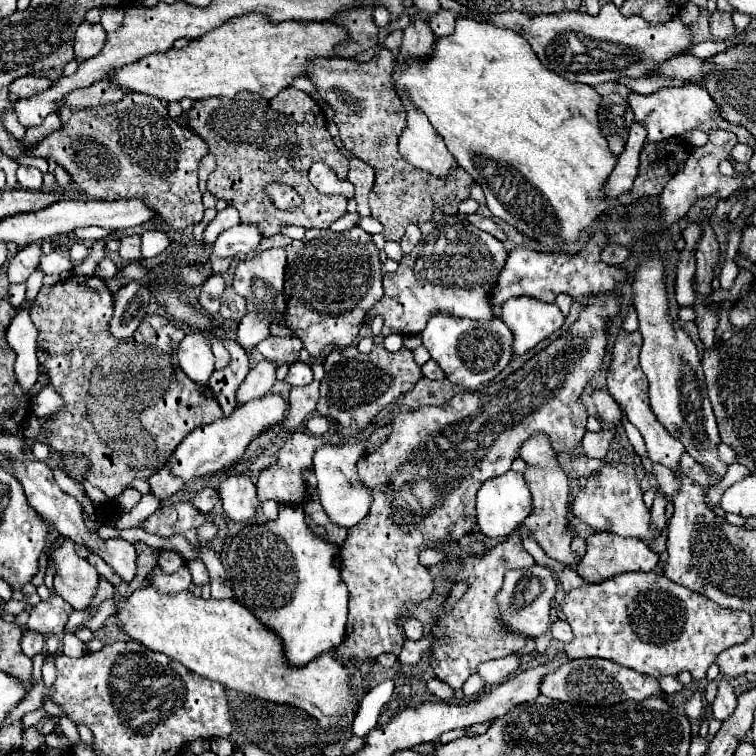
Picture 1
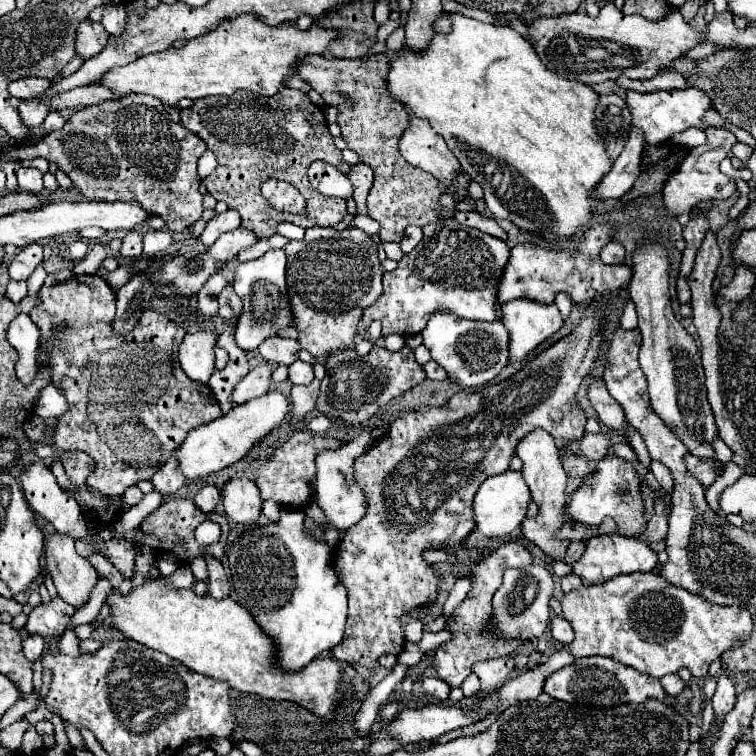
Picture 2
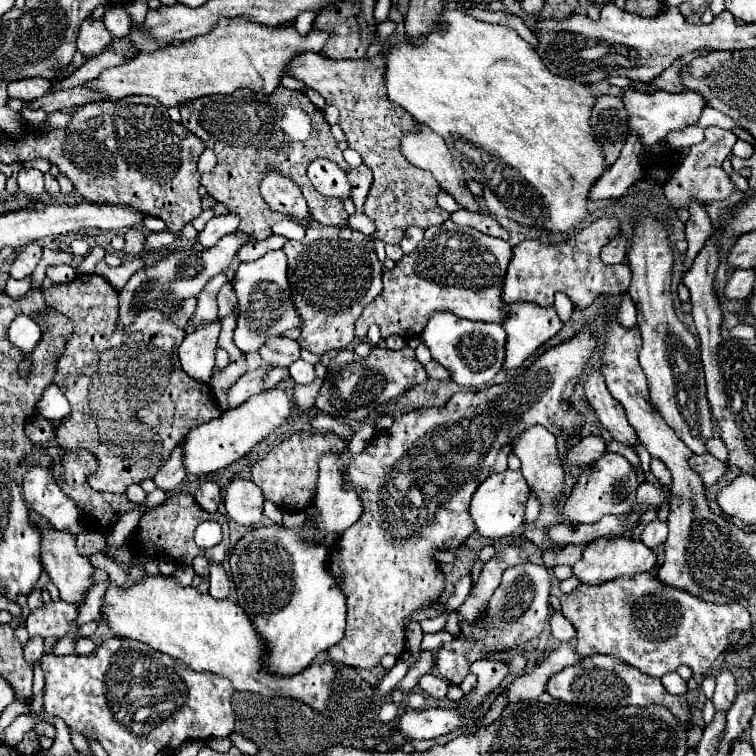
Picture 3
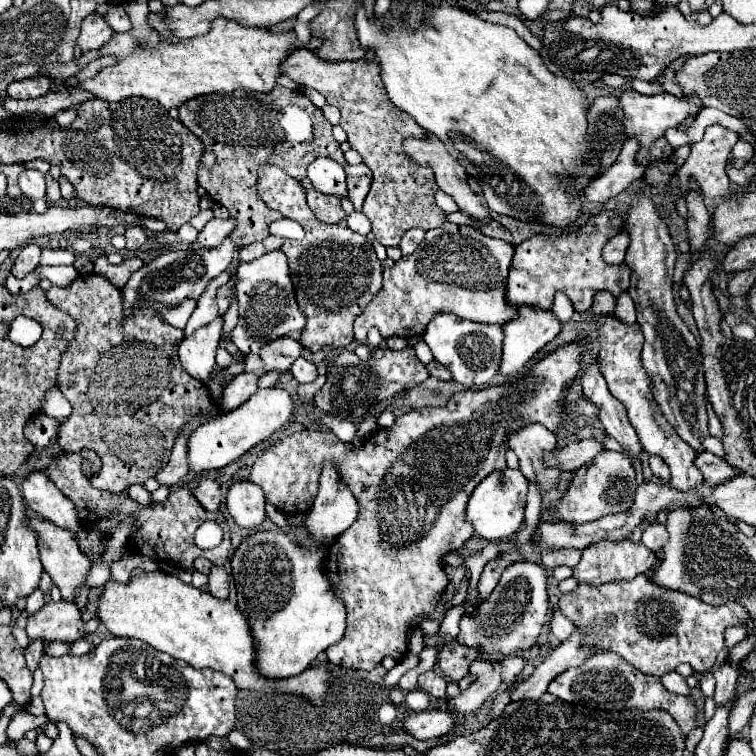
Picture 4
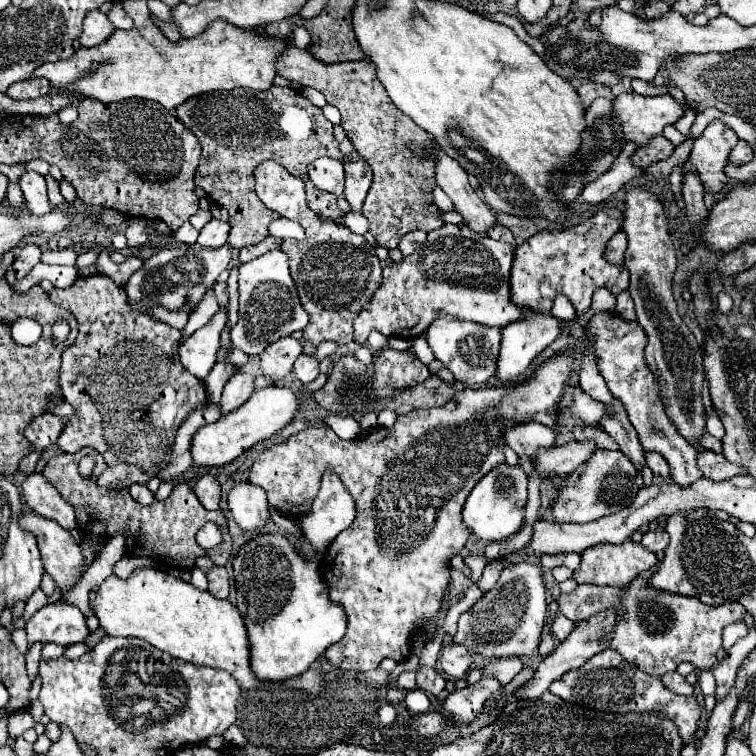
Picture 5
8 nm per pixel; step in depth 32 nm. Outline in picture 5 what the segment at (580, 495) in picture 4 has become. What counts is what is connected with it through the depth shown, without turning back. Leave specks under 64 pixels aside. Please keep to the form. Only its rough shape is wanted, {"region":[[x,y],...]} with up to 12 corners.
{"region":[[598,448],[566,476],[558,524],[620,512],[638,492],[620,450]]}

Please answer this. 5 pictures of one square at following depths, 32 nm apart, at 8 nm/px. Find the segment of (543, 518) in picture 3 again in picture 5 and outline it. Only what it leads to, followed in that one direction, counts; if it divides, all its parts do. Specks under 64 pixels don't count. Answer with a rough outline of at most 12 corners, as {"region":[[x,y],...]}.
{"region":[[538,422],[504,430],[504,442],[530,476],[538,446],[554,446],[554,432]]}

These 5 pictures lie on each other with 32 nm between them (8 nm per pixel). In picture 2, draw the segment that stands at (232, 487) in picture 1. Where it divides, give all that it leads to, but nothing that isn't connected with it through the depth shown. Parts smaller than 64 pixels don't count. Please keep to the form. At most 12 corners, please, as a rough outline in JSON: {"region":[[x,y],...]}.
{"region":[[232,478],[222,488],[226,516],[254,526],[262,514],[258,486]]}

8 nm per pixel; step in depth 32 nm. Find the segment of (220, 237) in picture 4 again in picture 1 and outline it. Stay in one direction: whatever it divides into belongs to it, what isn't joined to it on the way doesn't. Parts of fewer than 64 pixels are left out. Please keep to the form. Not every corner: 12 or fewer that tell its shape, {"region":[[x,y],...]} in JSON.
{"region":[[228,206],[204,230],[204,244],[214,244],[224,230],[240,224],[236,208]]}

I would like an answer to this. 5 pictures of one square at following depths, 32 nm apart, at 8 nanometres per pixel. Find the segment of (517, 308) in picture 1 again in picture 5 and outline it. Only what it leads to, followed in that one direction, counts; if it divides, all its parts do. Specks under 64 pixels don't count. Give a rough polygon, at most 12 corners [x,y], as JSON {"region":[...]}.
{"region":[[526,310],[502,328],[496,376],[516,382],[560,336],[552,314]]}

